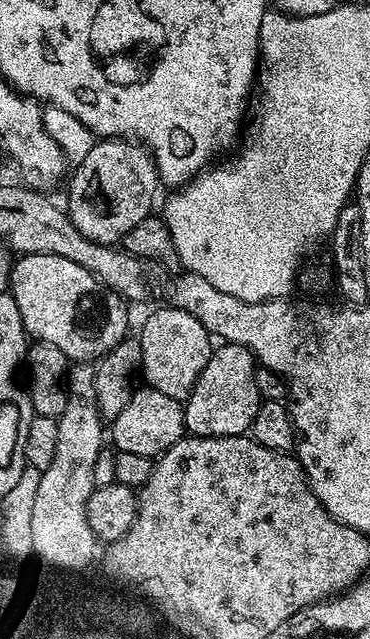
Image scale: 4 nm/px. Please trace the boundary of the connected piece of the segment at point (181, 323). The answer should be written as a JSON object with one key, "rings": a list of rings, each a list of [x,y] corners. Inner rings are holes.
{"rings":[[[166,304],[153,310],[145,318],[139,333],[141,343],[140,377],[144,385],[153,390],[163,392],[163,396],[171,396],[171,400],[184,403],[189,397],[191,388],[195,388],[195,380],[199,380],[199,372],[207,364],[211,353],[211,335],[207,328],[191,312],[181,310],[178,306]]]}

